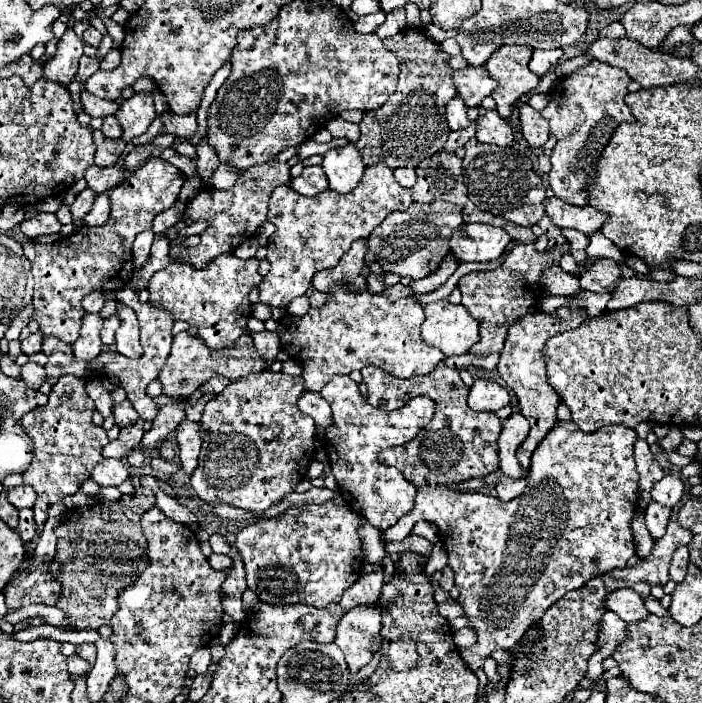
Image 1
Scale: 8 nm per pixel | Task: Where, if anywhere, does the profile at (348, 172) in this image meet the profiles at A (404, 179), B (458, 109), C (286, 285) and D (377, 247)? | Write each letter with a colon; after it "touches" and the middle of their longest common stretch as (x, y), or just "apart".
A: apart
B: apart
C: touches (350, 190)
D: apart

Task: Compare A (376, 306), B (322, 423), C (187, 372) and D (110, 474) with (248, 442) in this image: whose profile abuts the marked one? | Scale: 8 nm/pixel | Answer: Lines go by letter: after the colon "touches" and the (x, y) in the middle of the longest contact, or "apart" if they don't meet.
A: touches (303, 383)
B: touches (305, 413)
C: touches (248, 374)
D: apart

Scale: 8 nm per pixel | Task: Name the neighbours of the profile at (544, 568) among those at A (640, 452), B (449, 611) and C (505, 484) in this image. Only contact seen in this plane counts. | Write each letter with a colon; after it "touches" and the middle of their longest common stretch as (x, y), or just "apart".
A: touches (637, 473)
B: touches (461, 607)
C: touches (516, 496)

